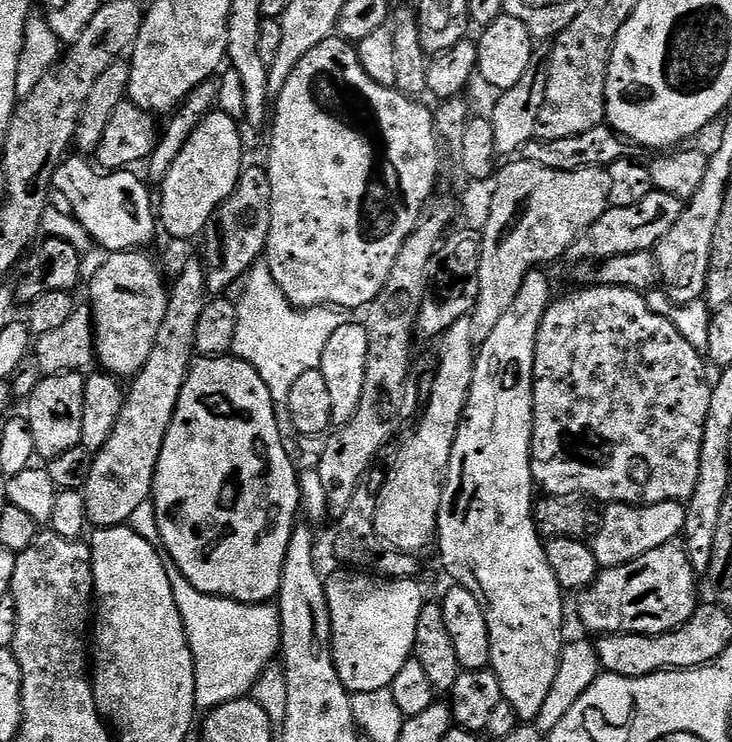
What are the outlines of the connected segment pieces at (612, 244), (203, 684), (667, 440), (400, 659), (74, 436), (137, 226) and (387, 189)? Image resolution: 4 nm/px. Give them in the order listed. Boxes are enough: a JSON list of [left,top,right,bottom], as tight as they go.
[[570,190,682,262],[162,555,284,721],[532,286,712,506],[325,570,426,694],[26,372,84,461],[51,154,158,250],[266,34,442,309]]

